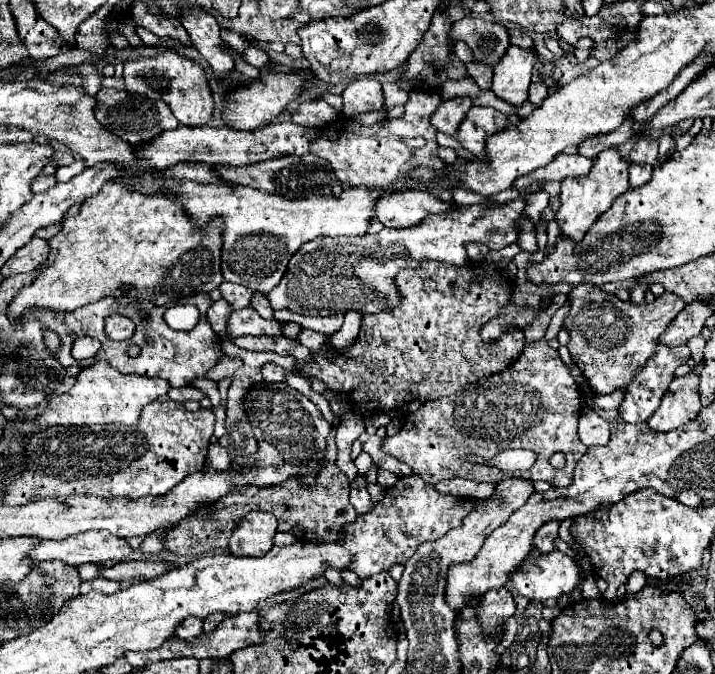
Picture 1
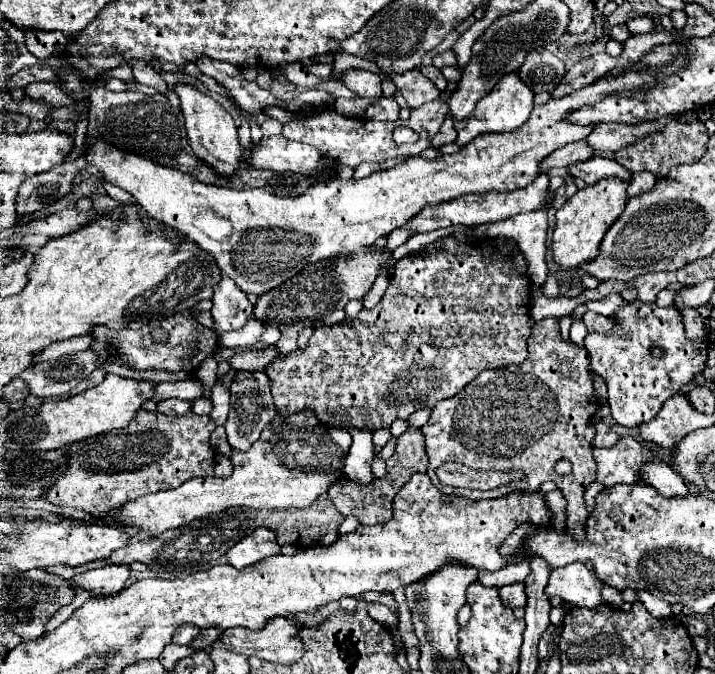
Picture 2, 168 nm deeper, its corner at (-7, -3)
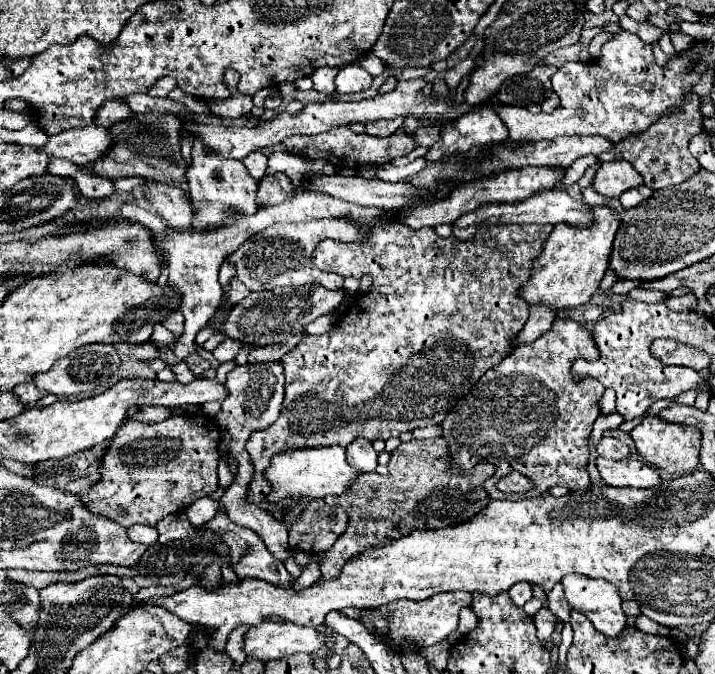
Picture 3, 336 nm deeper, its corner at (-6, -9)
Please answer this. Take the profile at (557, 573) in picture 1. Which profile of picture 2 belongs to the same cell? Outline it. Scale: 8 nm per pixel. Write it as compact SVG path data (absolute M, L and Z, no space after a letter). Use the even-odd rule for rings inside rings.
M573 562L551 572L545 594L559 596L561 600L571 602L573 606L593 610L607 604L601 596L601 588L603 588L601 580L585 564Z

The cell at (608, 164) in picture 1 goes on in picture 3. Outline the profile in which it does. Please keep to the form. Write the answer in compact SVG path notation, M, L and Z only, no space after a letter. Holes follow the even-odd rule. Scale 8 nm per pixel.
M610 206L590 208L594 222L588 228L576 228L568 224L556 224L544 242L542 254L536 258L532 278L522 288L520 296L530 304L548 304L552 310L570 306L582 306L596 292L604 272L608 270L608 254L612 252L612 240L620 226L620 214Z

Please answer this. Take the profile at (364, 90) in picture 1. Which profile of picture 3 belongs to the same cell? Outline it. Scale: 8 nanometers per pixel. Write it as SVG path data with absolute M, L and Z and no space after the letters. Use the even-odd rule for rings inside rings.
M346 64L338 70L334 84L336 84L338 94L356 94L356 92L368 90L372 86L372 76L366 70L362 70L360 66Z

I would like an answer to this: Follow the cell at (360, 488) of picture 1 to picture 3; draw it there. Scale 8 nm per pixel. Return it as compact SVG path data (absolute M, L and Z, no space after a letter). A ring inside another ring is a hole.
M356 438L354 442L346 446L348 464L354 466L360 472L374 472L378 466L378 453L374 450L372 442L366 438Z

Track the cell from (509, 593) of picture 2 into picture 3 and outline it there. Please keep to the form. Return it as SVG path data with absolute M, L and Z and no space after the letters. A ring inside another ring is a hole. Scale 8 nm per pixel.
M520 582L520 584L512 586L512 588L508 590L508 594L510 594L512 604L518 606L518 608L522 608L522 606L532 598L532 588L530 588L528 582Z

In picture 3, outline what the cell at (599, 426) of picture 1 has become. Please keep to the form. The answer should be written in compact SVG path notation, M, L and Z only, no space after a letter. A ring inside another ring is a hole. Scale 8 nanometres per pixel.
M604 436L604 438L598 442L596 452L598 452L600 456L604 456L604 458L610 458L610 460L624 460L624 458L628 458L628 446L626 446L622 440L618 440L618 438L608 438L608 436Z

